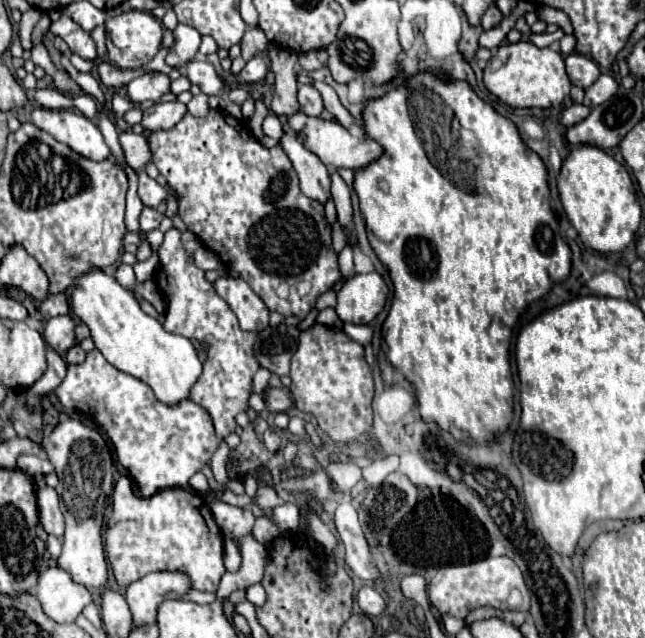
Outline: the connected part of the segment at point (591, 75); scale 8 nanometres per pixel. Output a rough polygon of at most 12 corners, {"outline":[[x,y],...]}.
{"outline":[[580,53],[566,55],[572,85],[592,85],[600,67]]}

